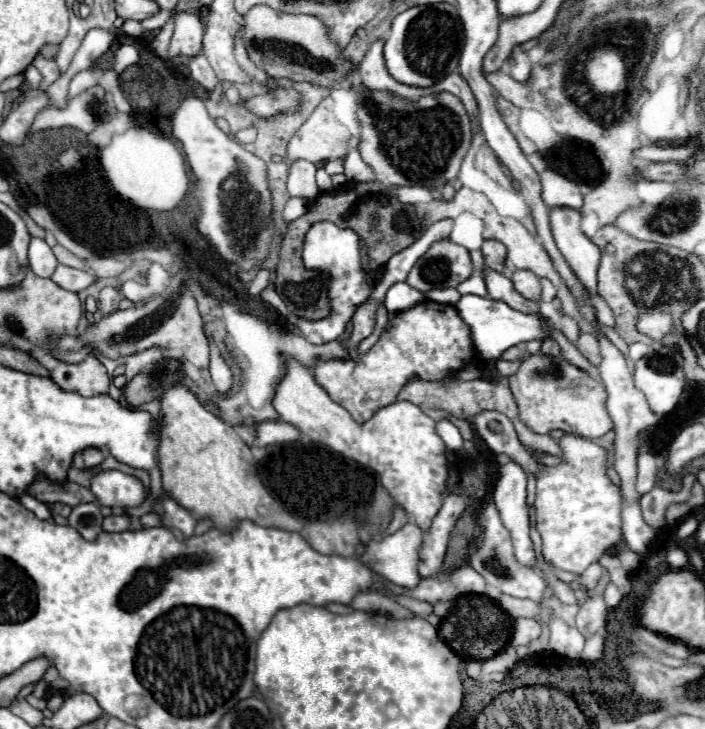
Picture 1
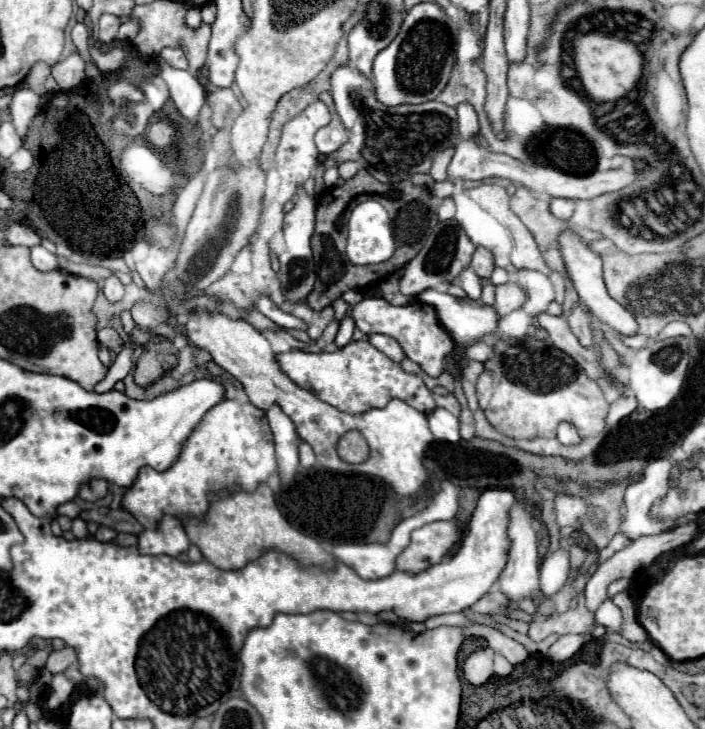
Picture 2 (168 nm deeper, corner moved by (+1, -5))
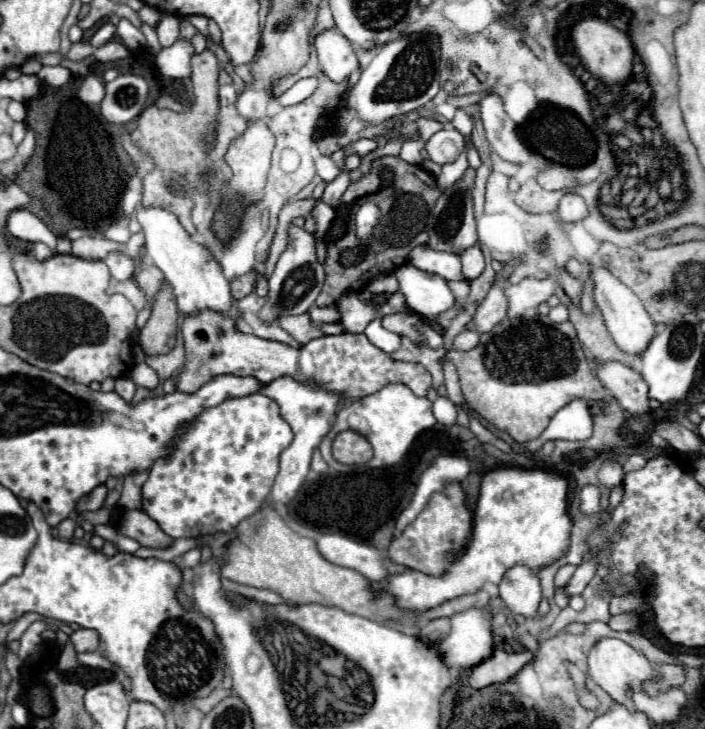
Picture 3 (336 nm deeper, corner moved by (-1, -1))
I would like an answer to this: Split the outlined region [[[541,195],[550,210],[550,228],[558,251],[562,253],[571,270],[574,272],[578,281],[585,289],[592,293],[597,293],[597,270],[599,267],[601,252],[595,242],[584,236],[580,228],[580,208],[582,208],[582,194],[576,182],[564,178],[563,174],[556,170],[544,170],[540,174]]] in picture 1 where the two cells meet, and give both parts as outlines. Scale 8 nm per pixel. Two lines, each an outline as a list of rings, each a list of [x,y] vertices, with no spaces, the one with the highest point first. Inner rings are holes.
[[[544,170],[540,174],[541,195],[548,207],[565,207],[580,210],[582,208],[582,194],[576,182],[564,178],[556,170]]]
[[[549,207],[550,228],[558,251],[562,253],[585,289],[597,293],[597,270],[601,252],[580,228],[580,212],[574,208]]]

